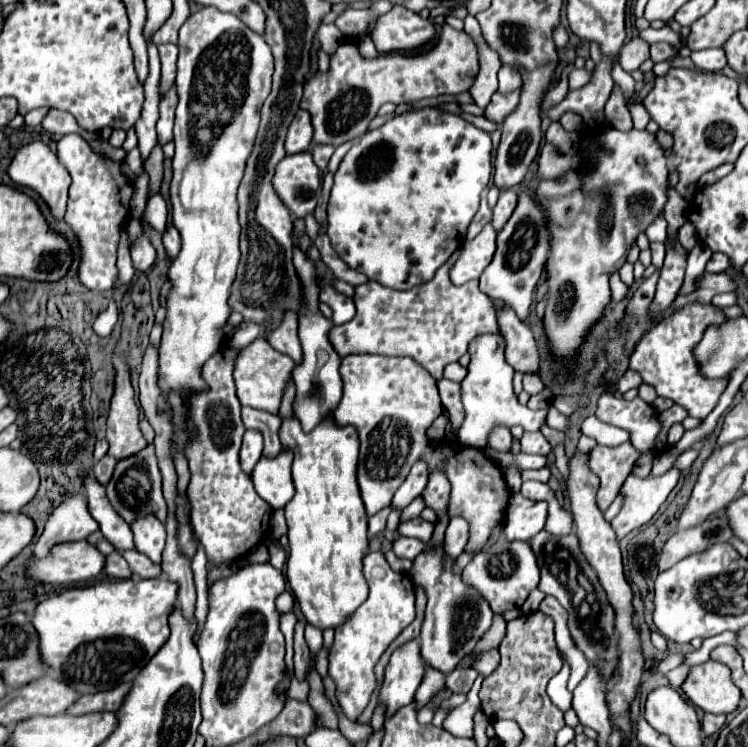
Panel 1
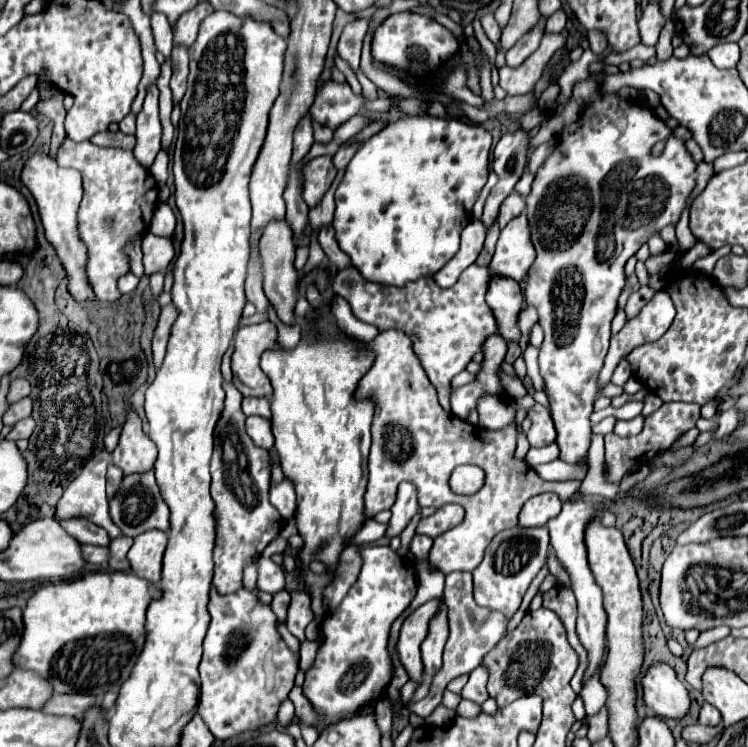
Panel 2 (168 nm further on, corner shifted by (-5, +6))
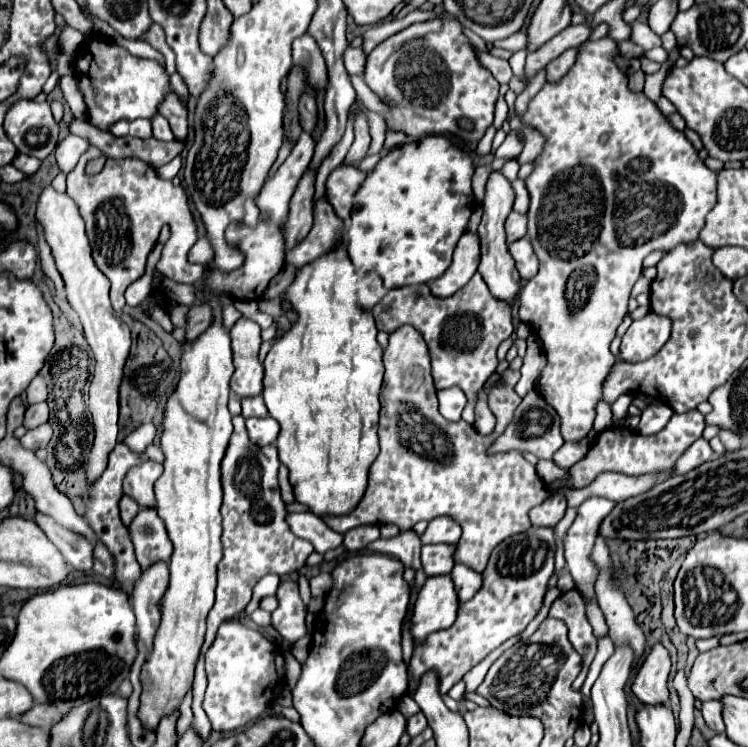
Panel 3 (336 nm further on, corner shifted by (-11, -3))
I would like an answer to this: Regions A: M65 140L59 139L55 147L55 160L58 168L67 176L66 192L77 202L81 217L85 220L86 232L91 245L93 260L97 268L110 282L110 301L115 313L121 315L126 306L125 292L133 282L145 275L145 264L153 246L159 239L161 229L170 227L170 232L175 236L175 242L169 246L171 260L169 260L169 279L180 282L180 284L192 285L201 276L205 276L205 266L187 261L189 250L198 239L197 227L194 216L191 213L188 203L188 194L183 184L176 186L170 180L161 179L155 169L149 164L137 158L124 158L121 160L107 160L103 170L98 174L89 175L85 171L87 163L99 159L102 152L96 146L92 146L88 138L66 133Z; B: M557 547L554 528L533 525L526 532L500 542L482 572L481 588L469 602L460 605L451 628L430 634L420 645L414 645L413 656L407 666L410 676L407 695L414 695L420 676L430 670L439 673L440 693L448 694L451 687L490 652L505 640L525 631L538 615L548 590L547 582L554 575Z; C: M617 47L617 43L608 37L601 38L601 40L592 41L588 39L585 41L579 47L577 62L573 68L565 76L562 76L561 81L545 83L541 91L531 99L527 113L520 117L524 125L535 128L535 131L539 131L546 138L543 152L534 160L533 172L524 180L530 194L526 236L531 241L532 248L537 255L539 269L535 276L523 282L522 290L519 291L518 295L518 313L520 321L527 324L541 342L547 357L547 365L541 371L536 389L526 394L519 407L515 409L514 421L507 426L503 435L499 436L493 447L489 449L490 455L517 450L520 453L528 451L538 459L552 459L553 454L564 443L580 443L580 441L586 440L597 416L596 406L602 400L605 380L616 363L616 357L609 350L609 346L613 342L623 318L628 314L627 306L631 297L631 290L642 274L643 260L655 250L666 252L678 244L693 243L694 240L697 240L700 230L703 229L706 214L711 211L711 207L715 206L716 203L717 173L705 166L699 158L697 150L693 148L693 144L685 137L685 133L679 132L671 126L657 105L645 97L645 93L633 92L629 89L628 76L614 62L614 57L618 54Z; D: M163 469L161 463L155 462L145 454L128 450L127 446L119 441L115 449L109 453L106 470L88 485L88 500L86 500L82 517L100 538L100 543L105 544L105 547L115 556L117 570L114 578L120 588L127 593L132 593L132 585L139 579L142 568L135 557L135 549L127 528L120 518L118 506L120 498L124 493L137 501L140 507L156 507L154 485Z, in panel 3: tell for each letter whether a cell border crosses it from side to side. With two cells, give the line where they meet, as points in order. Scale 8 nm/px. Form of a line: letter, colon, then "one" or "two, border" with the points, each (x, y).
A: two, border (91, 146), (79, 157), (66, 174)
B: one
C: two, border (534, 390), (553, 408), (558, 416), (560, 436), (564, 442)
D: two, border (143, 454), (121, 480), (122, 492)

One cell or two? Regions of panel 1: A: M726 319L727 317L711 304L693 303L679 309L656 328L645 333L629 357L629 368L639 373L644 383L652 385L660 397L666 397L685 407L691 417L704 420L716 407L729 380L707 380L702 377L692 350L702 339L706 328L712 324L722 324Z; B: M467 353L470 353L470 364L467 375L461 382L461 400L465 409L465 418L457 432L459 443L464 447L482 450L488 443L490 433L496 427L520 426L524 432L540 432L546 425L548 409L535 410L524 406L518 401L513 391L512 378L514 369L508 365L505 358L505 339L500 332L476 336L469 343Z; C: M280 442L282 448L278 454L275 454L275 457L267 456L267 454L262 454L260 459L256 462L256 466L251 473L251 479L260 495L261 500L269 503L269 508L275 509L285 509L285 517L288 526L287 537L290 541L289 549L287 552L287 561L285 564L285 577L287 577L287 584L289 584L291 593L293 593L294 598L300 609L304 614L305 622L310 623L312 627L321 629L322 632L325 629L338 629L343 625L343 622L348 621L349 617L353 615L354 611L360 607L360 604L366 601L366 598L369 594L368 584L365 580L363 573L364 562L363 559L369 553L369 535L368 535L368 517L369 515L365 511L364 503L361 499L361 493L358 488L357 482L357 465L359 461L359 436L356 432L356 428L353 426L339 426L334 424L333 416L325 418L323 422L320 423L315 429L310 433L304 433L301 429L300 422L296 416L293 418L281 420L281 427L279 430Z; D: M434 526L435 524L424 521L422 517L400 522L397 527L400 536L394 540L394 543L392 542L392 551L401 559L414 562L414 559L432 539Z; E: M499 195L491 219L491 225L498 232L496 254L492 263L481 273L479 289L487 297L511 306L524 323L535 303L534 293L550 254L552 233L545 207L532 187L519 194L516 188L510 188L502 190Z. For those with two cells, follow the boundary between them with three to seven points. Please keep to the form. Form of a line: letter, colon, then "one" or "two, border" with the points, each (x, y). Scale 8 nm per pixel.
A: one
B: one
C: two, border (283, 447), (292, 453), (290, 476), (294, 488), (293, 495), (284, 507)
D: two, border (400, 536), (415, 537), (425, 544)
E: two, border (517, 193), (515, 206), (498, 232)

